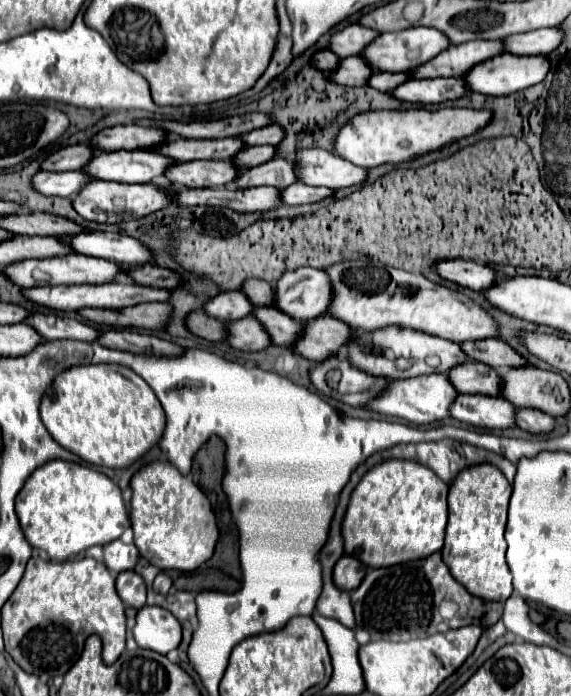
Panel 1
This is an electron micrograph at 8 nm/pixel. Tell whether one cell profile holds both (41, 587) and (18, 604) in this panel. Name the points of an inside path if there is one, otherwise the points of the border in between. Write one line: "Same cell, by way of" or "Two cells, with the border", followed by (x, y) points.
Same cell, by way of (25, 593)

